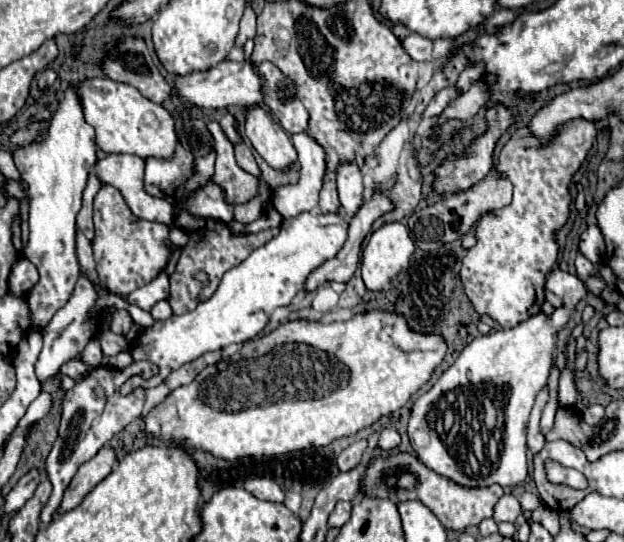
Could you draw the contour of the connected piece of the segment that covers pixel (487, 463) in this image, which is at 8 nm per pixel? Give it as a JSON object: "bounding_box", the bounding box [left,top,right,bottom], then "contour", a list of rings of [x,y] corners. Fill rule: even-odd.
{"bounding_box":[409,270,587,488],"contour":[[[553,270],[547,278],[547,288],[549,292],[557,294],[563,298],[563,308],[557,308],[549,318],[545,314],[531,316],[529,320],[517,324],[511,330],[499,330],[491,332],[485,336],[475,338],[461,356],[455,360],[453,366],[449,366],[443,376],[435,382],[435,386],[425,392],[423,396],[417,398],[411,418],[409,418],[409,440],[413,450],[417,452],[419,460],[437,472],[439,476],[465,486],[465,488],[487,488],[491,484],[499,486],[517,486],[523,484],[528,477],[527,446],[525,446],[525,432],[527,432],[527,420],[535,402],[535,396],[545,388],[547,378],[549,378],[549,368],[553,360],[553,348],[555,348],[555,338],[557,332],[567,324],[575,304],[587,296],[585,284],[563,270]],[[487,398],[491,400],[495,408],[495,422],[493,424],[481,424],[481,414],[485,414],[485,404]]]}

